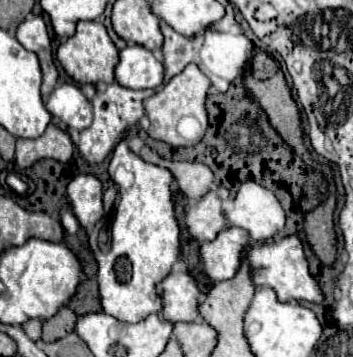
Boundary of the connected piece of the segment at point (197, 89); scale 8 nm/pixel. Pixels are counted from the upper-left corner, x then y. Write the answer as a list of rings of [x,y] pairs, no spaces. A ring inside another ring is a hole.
[[[188,65],[182,73],[178,73],[176,77],[172,77],[162,91],[154,93],[152,97],[148,97],[144,101],[144,109],[146,109],[146,115],[150,119],[150,129],[148,129],[148,135],[156,141],[164,141],[172,147],[190,147],[198,141],[198,137],[204,135],[206,127],[208,127],[208,115],[206,115],[206,109],[204,109],[204,101],[206,101],[206,91],[210,89],[210,79],[196,67],[196,65]],[[182,117],[194,117],[198,123],[200,123],[200,133],[196,139],[188,141],[184,137],[180,137],[180,133],[176,131],[178,123]]]

